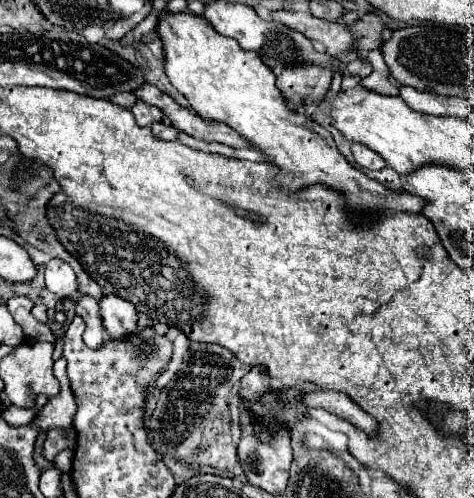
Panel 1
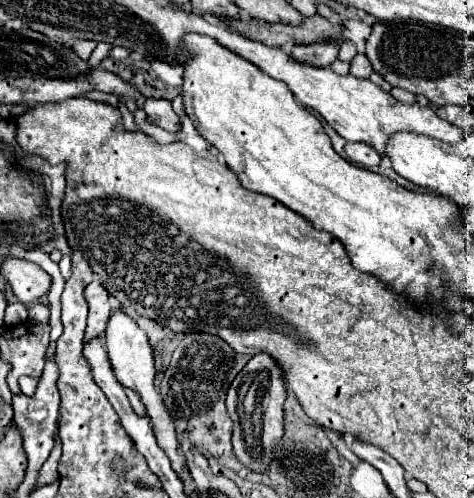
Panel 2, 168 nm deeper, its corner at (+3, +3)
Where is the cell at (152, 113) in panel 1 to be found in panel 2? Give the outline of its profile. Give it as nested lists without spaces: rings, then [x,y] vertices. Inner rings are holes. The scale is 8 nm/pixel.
[[[146,100],[144,110],[152,124],[156,124],[172,134],[180,132],[180,116],[172,110],[170,100]]]

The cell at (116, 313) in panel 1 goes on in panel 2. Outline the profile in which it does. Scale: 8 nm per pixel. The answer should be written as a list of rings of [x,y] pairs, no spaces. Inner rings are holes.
[[[112,312],[110,320],[108,320],[108,326],[106,326],[106,350],[108,350],[108,358],[110,358],[116,380],[124,388],[130,388],[140,396],[140,400],[146,406],[146,414],[150,418],[150,424],[152,424],[158,446],[166,452],[166,456],[170,458],[172,470],[184,482],[186,478],[190,478],[188,470],[186,470],[186,458],[178,450],[178,440],[176,440],[176,430],[174,430],[174,424],[172,424],[172,416],[164,408],[162,396],[156,392],[156,386],[154,386],[154,376],[156,376],[154,354],[152,354],[152,348],[148,344],[148,338],[146,338],[144,330],[140,330],[138,324],[130,316],[126,316],[124,312]]]

